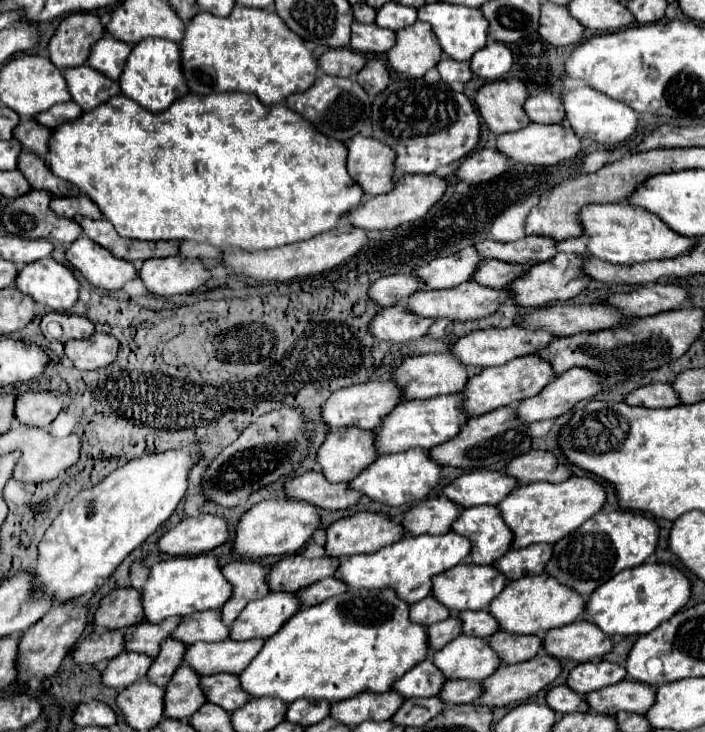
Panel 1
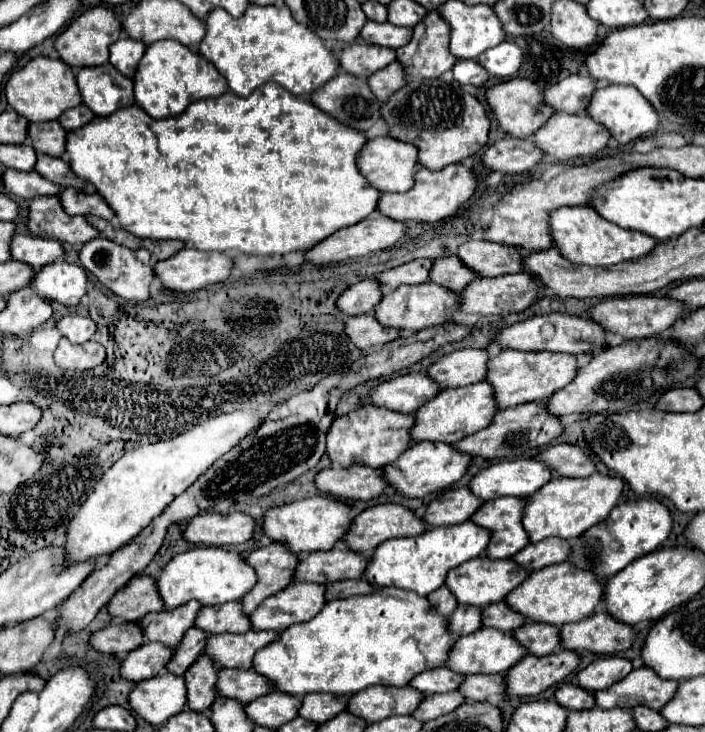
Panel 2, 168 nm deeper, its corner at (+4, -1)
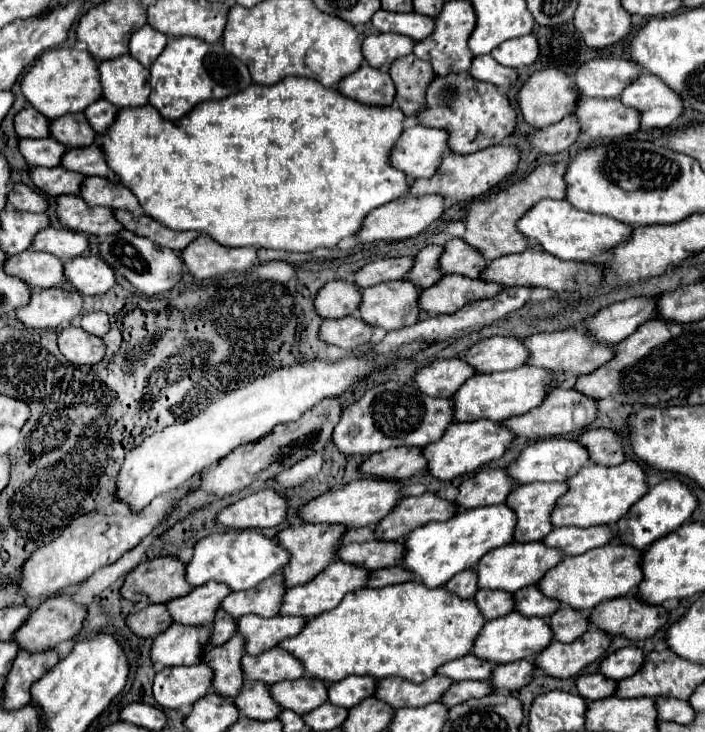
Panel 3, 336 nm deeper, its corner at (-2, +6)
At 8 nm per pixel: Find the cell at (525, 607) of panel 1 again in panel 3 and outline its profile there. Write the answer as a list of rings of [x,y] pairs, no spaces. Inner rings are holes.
[[[609,543],[599,549],[591,549],[583,555],[565,557],[563,563],[559,563],[559,567],[547,571],[547,575],[539,581],[539,587],[547,597],[559,599],[563,605],[589,611],[601,601],[625,597],[633,593],[635,587],[639,587],[643,579],[641,557],[643,551],[629,547],[627,543]]]

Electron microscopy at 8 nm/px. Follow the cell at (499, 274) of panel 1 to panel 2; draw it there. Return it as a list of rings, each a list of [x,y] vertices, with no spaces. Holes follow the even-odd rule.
[[[445,256],[445,258],[437,258],[435,262],[437,262],[437,266],[433,266],[431,282],[441,284],[453,292],[461,292],[473,280],[481,278],[477,272],[473,272],[469,266],[465,266],[459,256]]]

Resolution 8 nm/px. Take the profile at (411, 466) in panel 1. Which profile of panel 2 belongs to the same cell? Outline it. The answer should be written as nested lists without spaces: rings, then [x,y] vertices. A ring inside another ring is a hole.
[[[417,442],[409,446],[397,462],[391,462],[383,466],[383,478],[397,494],[403,494],[407,498],[423,498],[433,492],[441,492],[449,488],[453,482],[457,482],[465,470],[471,458],[465,458],[465,454],[457,454],[449,444],[443,442]]]

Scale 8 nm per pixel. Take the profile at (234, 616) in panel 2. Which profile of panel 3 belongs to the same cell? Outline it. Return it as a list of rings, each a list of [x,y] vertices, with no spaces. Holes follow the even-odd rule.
[[[277,573],[277,575],[267,577],[257,587],[227,595],[221,603],[221,609],[231,613],[235,619],[249,615],[249,613],[255,613],[261,617],[275,617],[283,603],[285,591],[287,587],[285,587],[283,573]]]

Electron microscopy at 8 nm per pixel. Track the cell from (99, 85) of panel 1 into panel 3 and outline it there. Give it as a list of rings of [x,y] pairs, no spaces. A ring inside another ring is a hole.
[[[123,55],[101,61],[99,71],[103,97],[115,103],[119,109],[141,107],[149,103],[149,69],[145,69],[135,57]]]

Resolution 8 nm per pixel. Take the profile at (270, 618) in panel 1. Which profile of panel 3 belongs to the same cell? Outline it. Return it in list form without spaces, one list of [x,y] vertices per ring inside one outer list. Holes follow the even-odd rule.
[[[335,561],[335,563],[331,563],[325,571],[321,571],[313,581],[289,589],[289,591],[285,593],[285,599],[283,599],[281,615],[287,615],[287,613],[313,613],[313,615],[301,615],[301,617],[305,617],[305,619],[317,617],[319,613],[323,613],[323,611],[327,611],[327,609],[333,609],[347,593],[367,587],[367,581],[369,581],[369,571],[367,571],[367,569],[355,567],[355,565],[351,565],[351,563]]]

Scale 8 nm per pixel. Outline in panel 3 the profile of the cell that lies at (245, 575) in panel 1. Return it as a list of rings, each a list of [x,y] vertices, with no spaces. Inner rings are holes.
[[[303,523],[299,527],[287,527],[279,533],[279,545],[291,553],[289,565],[283,569],[285,585],[297,587],[315,579],[331,561],[337,559],[337,551],[341,547],[341,539],[345,535],[343,525],[327,525],[327,523]]]

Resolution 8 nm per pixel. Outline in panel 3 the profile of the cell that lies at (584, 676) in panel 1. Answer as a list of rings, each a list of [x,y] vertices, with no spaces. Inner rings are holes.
[[[625,647],[625,649],[619,649],[611,655],[607,655],[599,667],[599,671],[603,675],[607,675],[609,679],[615,679],[615,681],[621,681],[621,679],[627,679],[631,675],[635,675],[641,665],[643,665],[643,651],[639,647]]]

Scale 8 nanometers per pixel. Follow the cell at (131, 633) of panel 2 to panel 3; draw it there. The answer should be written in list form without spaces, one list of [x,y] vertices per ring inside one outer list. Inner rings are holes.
[[[153,603],[153,605],[145,605],[143,609],[131,613],[127,617],[127,625],[135,635],[157,637],[169,625],[173,625],[173,619],[165,603]]]

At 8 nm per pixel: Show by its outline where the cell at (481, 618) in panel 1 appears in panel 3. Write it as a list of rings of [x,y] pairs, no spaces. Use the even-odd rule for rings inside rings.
[[[537,585],[523,587],[523,591],[515,593],[515,611],[519,611],[521,615],[527,615],[527,617],[533,617],[533,615],[549,617],[557,611],[559,605],[561,605],[559,601],[543,595]]]

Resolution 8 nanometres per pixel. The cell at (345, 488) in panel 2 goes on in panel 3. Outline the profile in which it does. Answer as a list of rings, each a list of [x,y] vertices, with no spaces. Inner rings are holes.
[[[395,447],[365,457],[361,471],[365,475],[401,481],[427,471],[427,459],[423,457],[423,447]]]

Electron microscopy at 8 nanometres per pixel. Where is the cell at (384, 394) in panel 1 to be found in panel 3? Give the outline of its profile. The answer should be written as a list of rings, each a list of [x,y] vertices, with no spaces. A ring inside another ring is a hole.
[[[437,359],[419,369],[413,381],[425,395],[433,395],[433,391],[445,391],[435,393],[433,397],[453,397],[455,391],[475,373],[477,371],[463,359]]]

